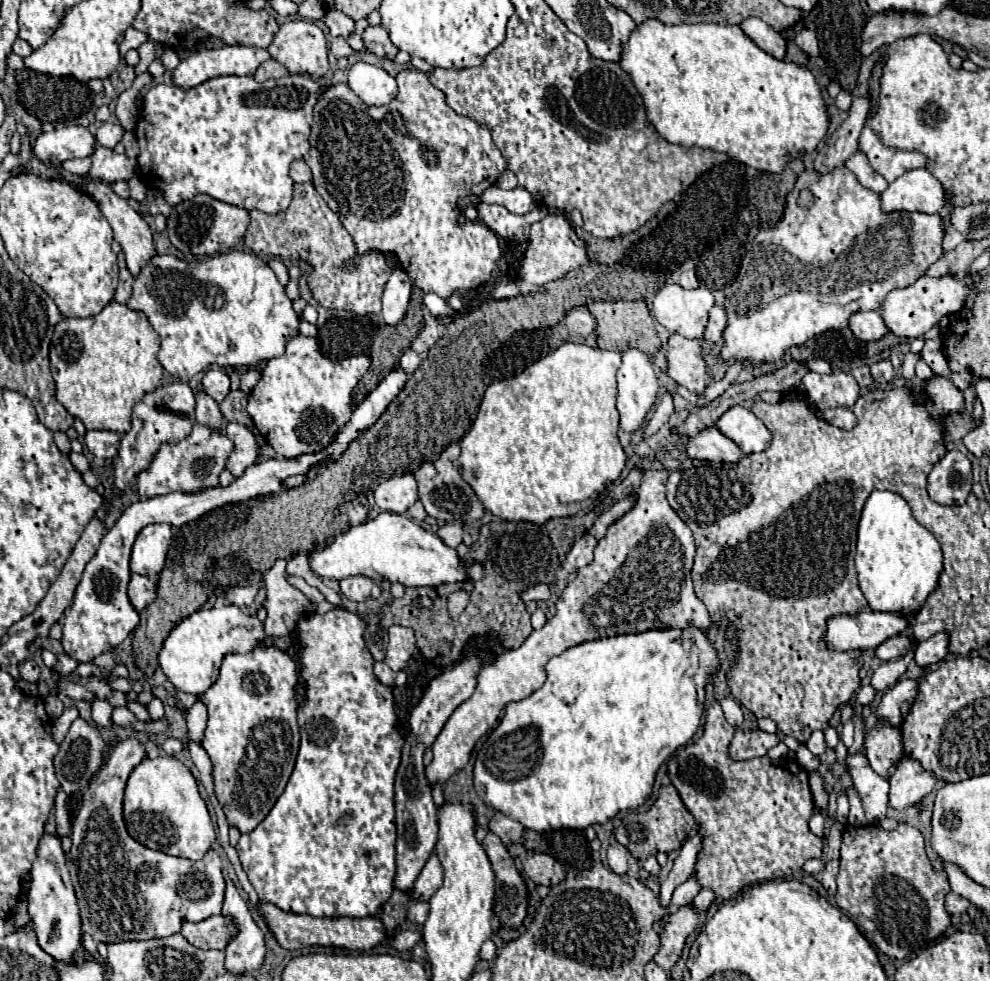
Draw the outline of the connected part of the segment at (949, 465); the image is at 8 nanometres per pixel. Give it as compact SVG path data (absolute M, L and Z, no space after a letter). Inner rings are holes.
M948 451L928 475L928 495L940 505L962 505L972 491L972 465L960 451Z

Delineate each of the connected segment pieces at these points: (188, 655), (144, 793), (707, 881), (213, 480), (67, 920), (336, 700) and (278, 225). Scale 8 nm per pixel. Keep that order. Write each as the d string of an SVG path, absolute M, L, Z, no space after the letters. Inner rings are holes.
M236 605L200 609L176 623L158 653L158 661L176 689L202 695L218 679L218 669L224 655L248 653L256 649L258 639L264 639L262 623L254 615L242 613Z
M176 757L144 759L128 777L124 789L124 823L138 843L148 849L192 861L202 859L216 841L206 803L198 793L196 779Z
M712 701L706 713L702 737L688 747L678 749L668 759L666 769L666 775L680 793L686 809L692 813L702 837L702 849L696 859L696 881L700 883L700 889L710 889L718 899L730 899L746 885L770 879L792 879L807 859L821 858L823 851L823 840L808 827L814 813L808 771L794 757L756 757L748 761L732 761L728 757L728 747L734 731L736 729L724 719L720 703Z
M194 425L190 437L180 441L176 447L164 443L156 453L148 471L138 475L136 487L138 495L142 497L156 497L166 495L172 491L198 491L206 487L218 487L218 475L226 467L226 459L232 451L232 441L226 437L224 431L214 431L202 425Z
M44 835L38 847L38 857L30 871L30 889L28 889L28 915L40 947L52 955L56 961L74 963L74 955L82 947L82 919L70 873L66 867L66 855L60 847L60 839L54 835Z
M332 609L328 613L306 613L296 627L292 629L292 637L300 643L298 655L300 655L300 677L306 681L306 699L298 707L298 723L300 723L300 749L296 757L294 771L290 775L290 781L272 807L272 811L266 815L266 819L252 831L240 837L236 851L240 855L242 867L254 885L258 897L266 903L272 903L288 913L308 913L314 917L368 917L376 915L382 903L392 895L394 889L394 857L396 857L396 825L394 825L394 777L400 765L400 755L404 747L404 739L396 729L396 713L394 713L394 697L392 689L382 685L374 675L374 659L362 639L366 629L366 621L362 621L356 613Z
M298 183L294 185L294 199L288 207L286 213L276 213L276 215L266 215L260 211L250 211L250 225L246 229L244 235L244 245L254 251L256 255L270 255L270 257L280 257L280 259L300 259L312 265L310 275L306 277L308 287L312 297L326 309L346 309L358 315L372 315L378 317L382 311L382 291L384 285L392 273L392 269L388 267L384 255L380 251L368 251L364 255L358 255L354 239L350 237L350 233L344 229L344 225L340 223L340 215L336 215L326 203L324 199L318 195L318 191L314 189L312 183ZM352 259L356 259L354 267L350 271L344 269L346 263L352 263Z

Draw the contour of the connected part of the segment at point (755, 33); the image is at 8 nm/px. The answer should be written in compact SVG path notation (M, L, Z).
M748 17L740 23L744 35L748 35L762 51L768 51L776 59L784 59L786 55L786 39L778 31L774 31L768 23L758 17Z

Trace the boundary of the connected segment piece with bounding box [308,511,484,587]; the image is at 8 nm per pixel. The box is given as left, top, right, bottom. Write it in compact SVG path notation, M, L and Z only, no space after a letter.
M378 513L374 519L368 519L362 525L350 527L346 533L338 535L330 545L316 547L308 553L308 565L314 571L314 575L326 577L326 579L346 579L350 575L364 575L374 581L398 581L404 587L438 587L442 583L454 583L454 581L466 581L466 579L482 579L484 571L482 565L472 565L470 569L462 567L462 559L456 555L452 547L446 547L442 539L436 533L424 531L420 525L416 525L412 519L398 515L398 513Z

